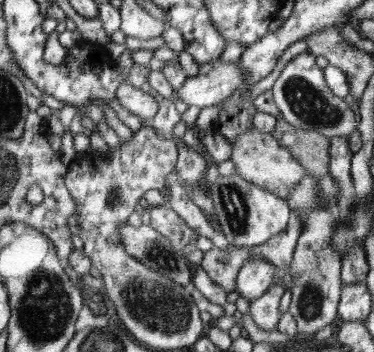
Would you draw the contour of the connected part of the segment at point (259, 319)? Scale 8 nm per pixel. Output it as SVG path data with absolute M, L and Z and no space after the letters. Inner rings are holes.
M277 281L262 297L250 302L251 319L258 328L267 332L276 330L281 317L279 303L285 292L286 288Z

